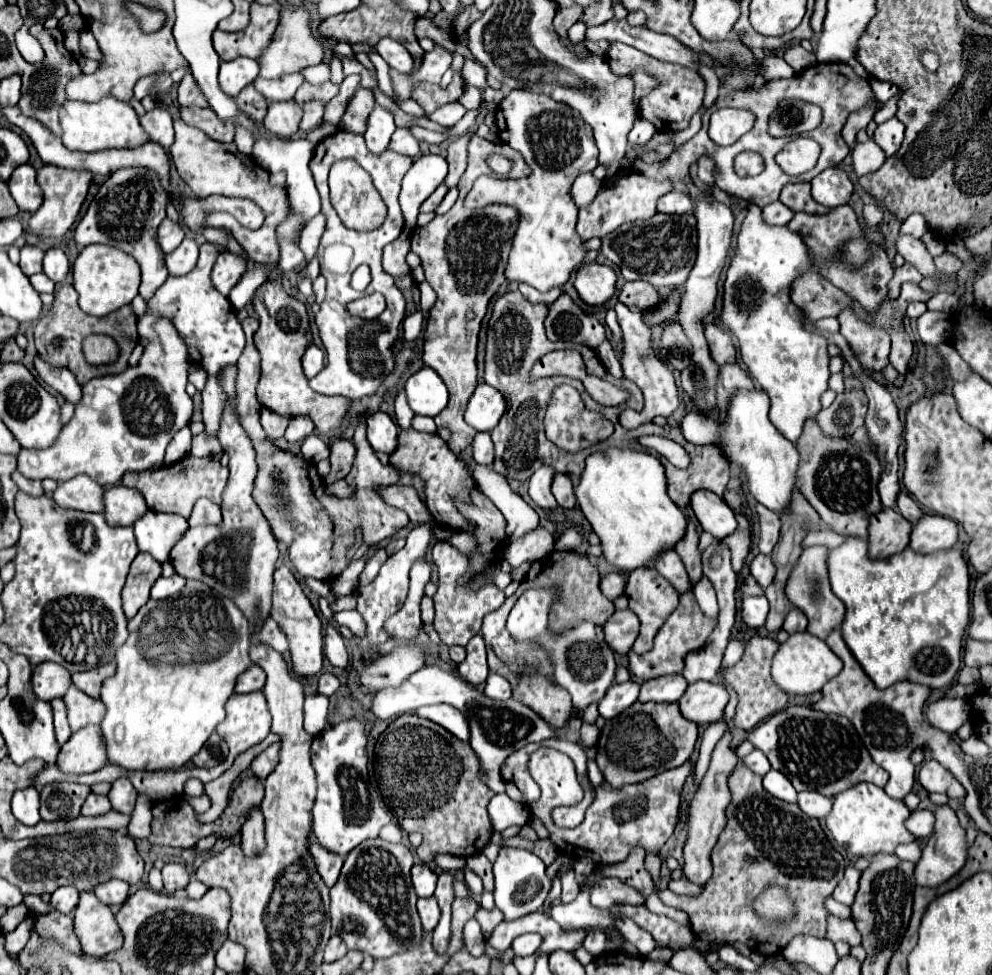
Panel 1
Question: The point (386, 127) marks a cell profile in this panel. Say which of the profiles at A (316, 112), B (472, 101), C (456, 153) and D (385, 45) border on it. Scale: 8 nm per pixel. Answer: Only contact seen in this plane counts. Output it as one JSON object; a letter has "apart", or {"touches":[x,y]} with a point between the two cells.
{"A":"apart","B":"apart","C":"apart","D":"apart"}

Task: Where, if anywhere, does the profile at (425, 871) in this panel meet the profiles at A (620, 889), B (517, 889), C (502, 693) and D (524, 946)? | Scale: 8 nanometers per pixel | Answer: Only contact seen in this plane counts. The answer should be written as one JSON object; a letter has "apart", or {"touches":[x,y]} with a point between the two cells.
{"A":"apart","B":"apart","C":"apart","D":"apart"}

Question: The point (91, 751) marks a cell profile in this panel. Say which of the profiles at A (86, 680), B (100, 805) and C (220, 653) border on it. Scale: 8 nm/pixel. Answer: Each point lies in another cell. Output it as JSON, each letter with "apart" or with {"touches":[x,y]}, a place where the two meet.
{"A":"apart","B":"apart","C":{"touches":[104,742]}}

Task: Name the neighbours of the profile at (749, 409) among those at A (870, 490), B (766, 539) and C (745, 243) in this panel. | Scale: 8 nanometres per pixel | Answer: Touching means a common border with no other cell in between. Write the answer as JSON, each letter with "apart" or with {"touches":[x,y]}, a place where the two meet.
{"A":{"touches":[797,466]},"B":{"touches":[768,509]},"C":{"touches":[772,422]}}

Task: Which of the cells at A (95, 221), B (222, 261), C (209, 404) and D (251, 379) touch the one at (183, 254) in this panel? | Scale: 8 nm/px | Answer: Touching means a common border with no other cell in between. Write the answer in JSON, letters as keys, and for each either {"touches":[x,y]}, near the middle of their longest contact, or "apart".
{"A":{"touches":[166,265]},"B":"apart","C":{"touches":[194,265]},"D":"apart"}

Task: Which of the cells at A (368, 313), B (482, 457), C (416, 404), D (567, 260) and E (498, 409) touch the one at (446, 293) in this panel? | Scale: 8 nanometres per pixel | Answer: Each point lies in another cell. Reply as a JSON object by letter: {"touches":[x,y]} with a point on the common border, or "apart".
{"A":"apart","B":{"touches":[471,440]},"C":{"touches":[444,384]},"D":{"touches":[514,231]},"E":{"touches":[466,407]}}

